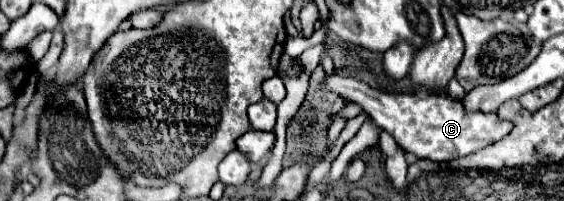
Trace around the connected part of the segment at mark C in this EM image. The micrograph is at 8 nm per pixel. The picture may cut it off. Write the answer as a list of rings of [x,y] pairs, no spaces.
[[[339,74],[327,76],[323,86],[331,92],[341,94],[351,102],[359,102],[363,110],[375,120],[375,124],[387,130],[403,150],[423,160],[447,162],[453,158],[461,158],[489,144],[495,144],[497,140],[501,140],[513,130],[513,122],[501,120],[497,112],[487,112],[487,114],[479,110],[467,112],[461,100],[453,100],[443,92],[433,92],[427,96],[383,94],[355,78],[341,78]]]

